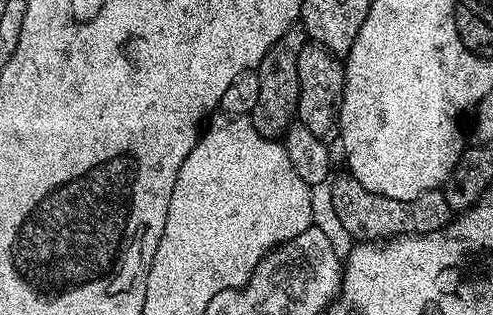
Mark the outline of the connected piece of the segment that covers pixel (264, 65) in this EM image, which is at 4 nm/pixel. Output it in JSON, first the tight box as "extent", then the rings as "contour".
{"extent":[250,24,310,139],"contour":[[[297,24],[291,26],[282,36],[278,36],[276,43],[262,56],[255,72],[258,76],[258,104],[250,115],[252,126],[264,138],[283,139],[285,130],[293,125],[296,118],[298,104],[298,56],[302,48],[309,45],[310,39],[304,33],[304,27]]]}

